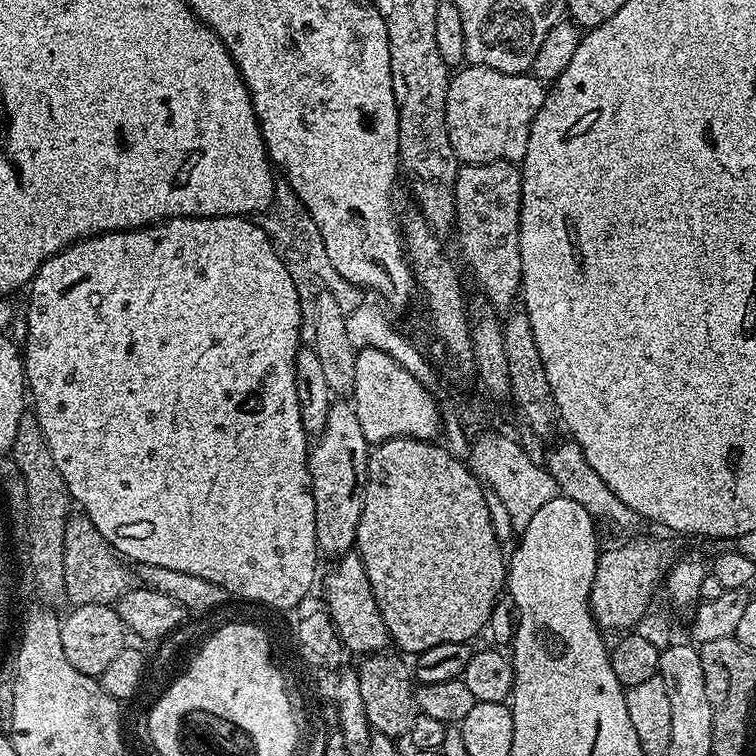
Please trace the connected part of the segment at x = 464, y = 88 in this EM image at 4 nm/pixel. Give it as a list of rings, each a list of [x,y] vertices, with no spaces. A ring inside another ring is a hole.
[[[481,64],[461,67],[449,79],[446,94],[446,126],[450,134],[450,146],[454,146],[456,157],[464,164],[523,160],[526,154],[526,142],[530,142],[530,126],[538,110],[542,110],[545,95],[545,85],[531,74],[502,74]]]

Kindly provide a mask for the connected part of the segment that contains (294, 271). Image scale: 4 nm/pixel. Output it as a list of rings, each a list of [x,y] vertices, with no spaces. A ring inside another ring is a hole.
[[[283,178],[275,181],[272,202],[262,216],[262,227],[270,238],[272,249],[276,251],[278,258],[282,258],[286,270],[290,270],[290,278],[294,278],[297,286],[304,286],[307,280],[321,280],[324,283],[321,285],[335,294],[340,308],[349,310],[361,303],[361,289],[346,282],[334,270],[334,266],[330,266],[330,258],[326,258],[326,246],[322,246],[322,234],[318,226],[314,226],[314,218],[310,218],[298,194],[294,194],[288,181]]]

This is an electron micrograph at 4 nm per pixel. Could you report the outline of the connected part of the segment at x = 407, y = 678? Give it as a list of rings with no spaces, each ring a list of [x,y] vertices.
[[[392,650],[373,652],[359,661],[360,668],[355,669],[356,677],[362,686],[362,702],[366,706],[366,718],[373,733],[391,737],[407,737],[418,715],[414,695],[414,672],[404,660],[403,655]]]

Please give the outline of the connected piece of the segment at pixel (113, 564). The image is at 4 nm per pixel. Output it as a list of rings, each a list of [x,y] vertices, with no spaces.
[[[69,515],[65,530],[65,594],[73,605],[115,605],[134,584],[133,573],[127,566],[116,549],[108,545],[102,534],[98,534],[98,526],[94,526],[88,516]]]

